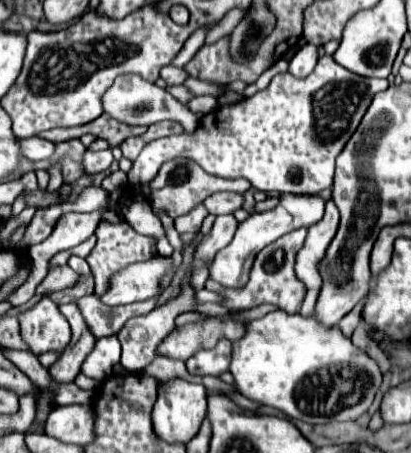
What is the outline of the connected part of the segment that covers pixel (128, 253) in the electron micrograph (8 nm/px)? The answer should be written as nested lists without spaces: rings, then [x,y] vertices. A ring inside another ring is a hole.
[[[101,221],[95,231],[95,235],[97,242],[87,257],[87,262],[91,267],[91,272],[94,273],[94,279],[96,279],[96,291],[94,291],[96,295],[98,293],[106,293],[106,287],[108,287],[110,277],[118,269],[124,269],[130,263],[152,259],[152,253],[156,249],[156,239],[154,237],[146,237],[146,235],[136,233],[126,221],[122,221],[122,223]]]

